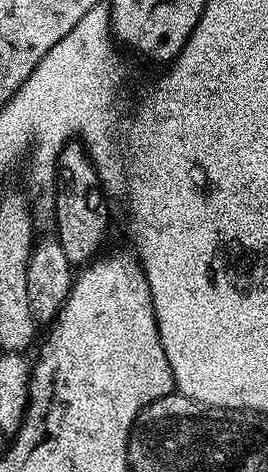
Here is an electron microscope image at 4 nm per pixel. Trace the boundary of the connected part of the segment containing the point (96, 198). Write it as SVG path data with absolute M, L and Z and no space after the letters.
M71 141L61 151L52 195L56 223L55 240L59 241L62 251L66 251L66 259L72 266L83 267L105 248L104 236L108 233L108 215L103 202L105 194L99 184L95 166L83 144Z

